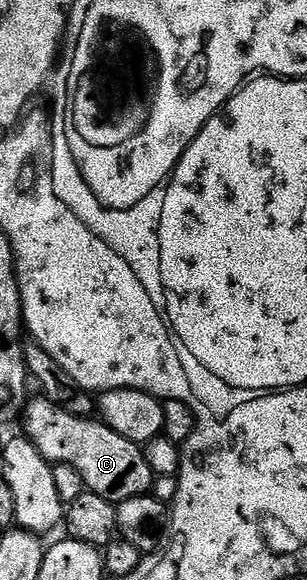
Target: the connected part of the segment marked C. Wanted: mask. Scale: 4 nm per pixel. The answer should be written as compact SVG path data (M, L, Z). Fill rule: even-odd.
M39 396L31 397L22 414L24 422L23 433L27 437L42 436L38 438L35 446L42 452L45 459L50 463L60 463L63 458L70 458L70 463L74 462L74 469L81 474L85 489L92 494L98 495L100 492L114 492L114 494L103 494L102 498L108 502L122 503L127 498L139 498L147 495L152 486L154 473L151 464L148 462L147 453L135 441L130 445L124 446L127 439L123 438L120 442L104 442L104 428L95 425L92 428L86 426L86 419L80 418L75 414L66 413L60 409L53 399ZM52 430L56 432L54 438L62 440L62 444L52 444Z

